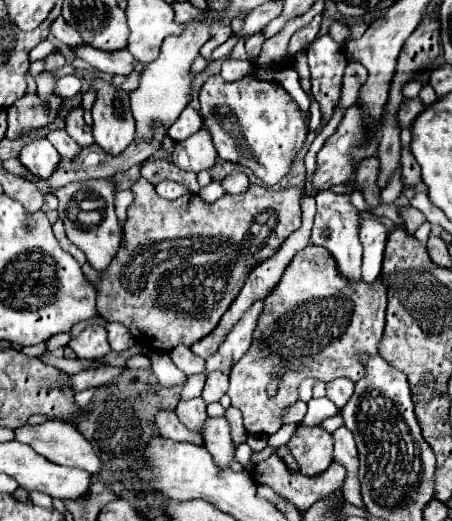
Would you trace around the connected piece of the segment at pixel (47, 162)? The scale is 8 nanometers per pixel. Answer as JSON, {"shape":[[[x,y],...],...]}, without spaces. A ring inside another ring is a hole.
{"shape":[[[37,137],[33,141],[29,141],[19,155],[21,163],[25,167],[29,167],[35,175],[39,177],[49,177],[55,171],[55,165],[59,163],[59,153],[57,149],[45,139],[45,137]]]}

